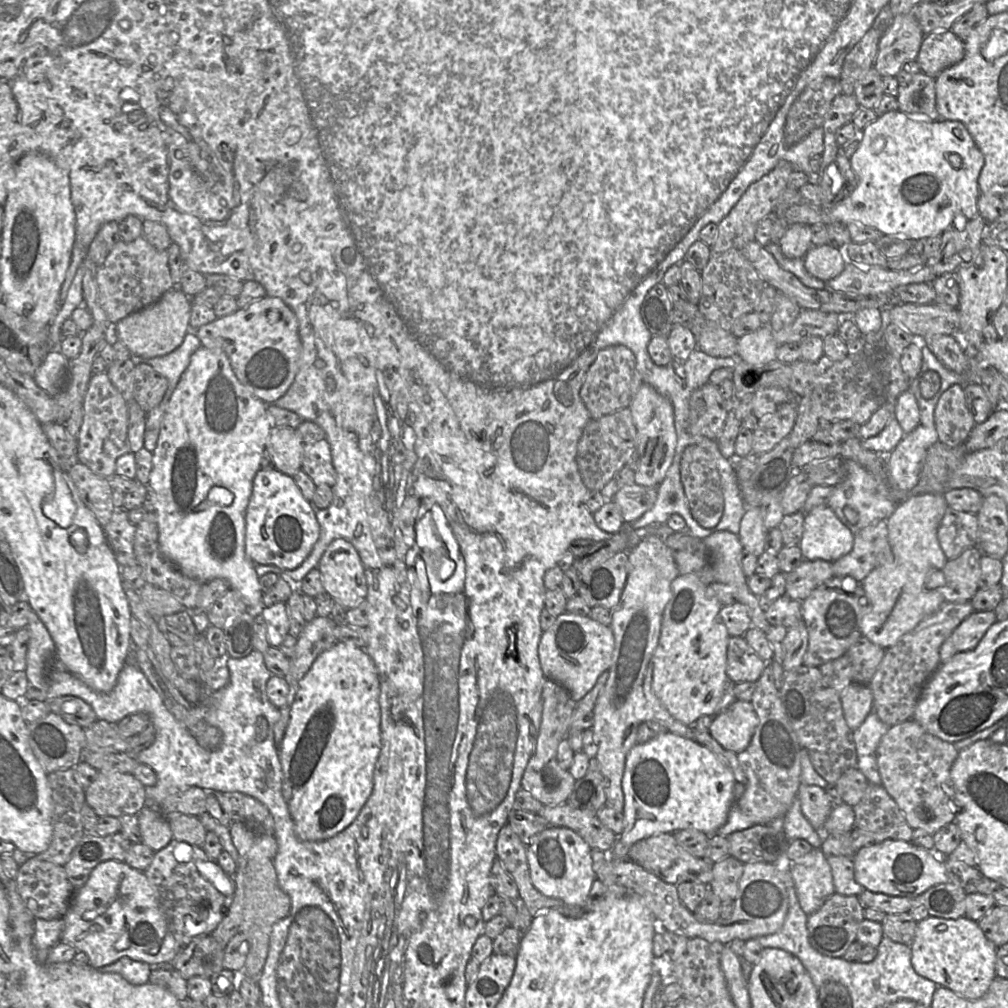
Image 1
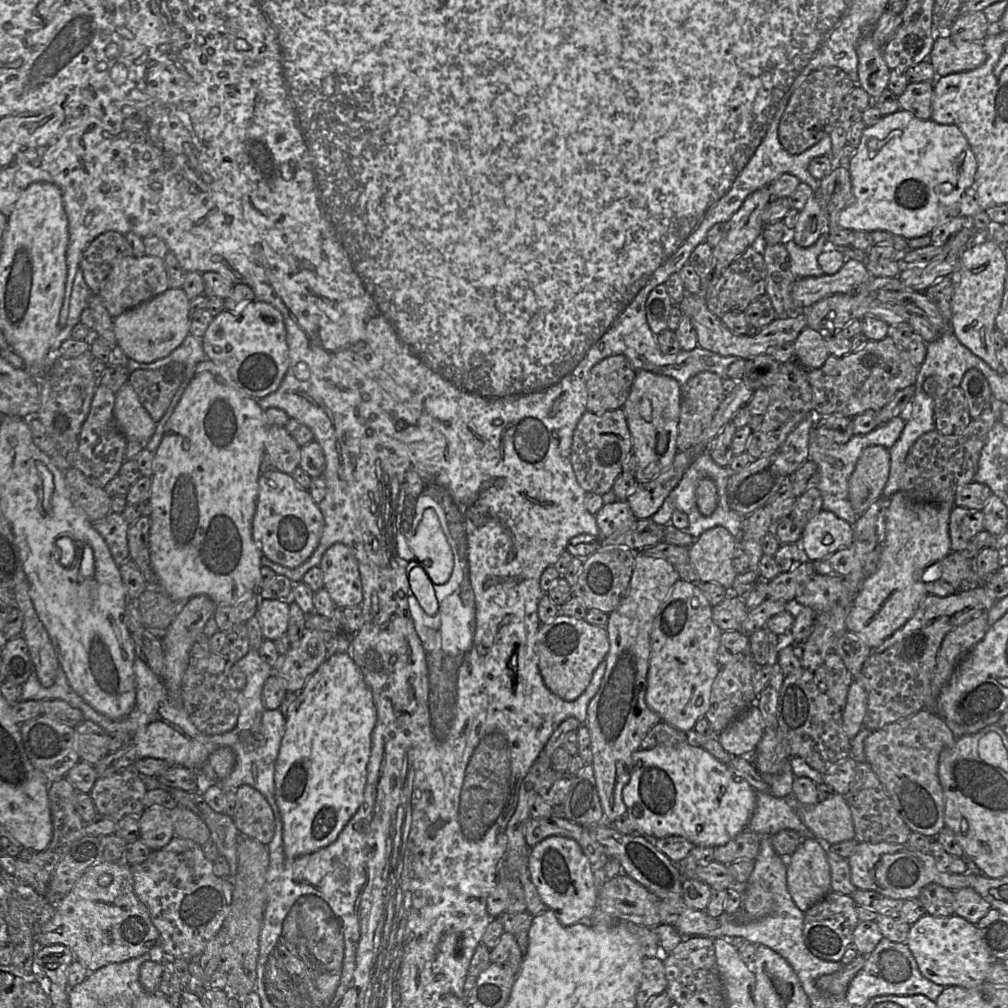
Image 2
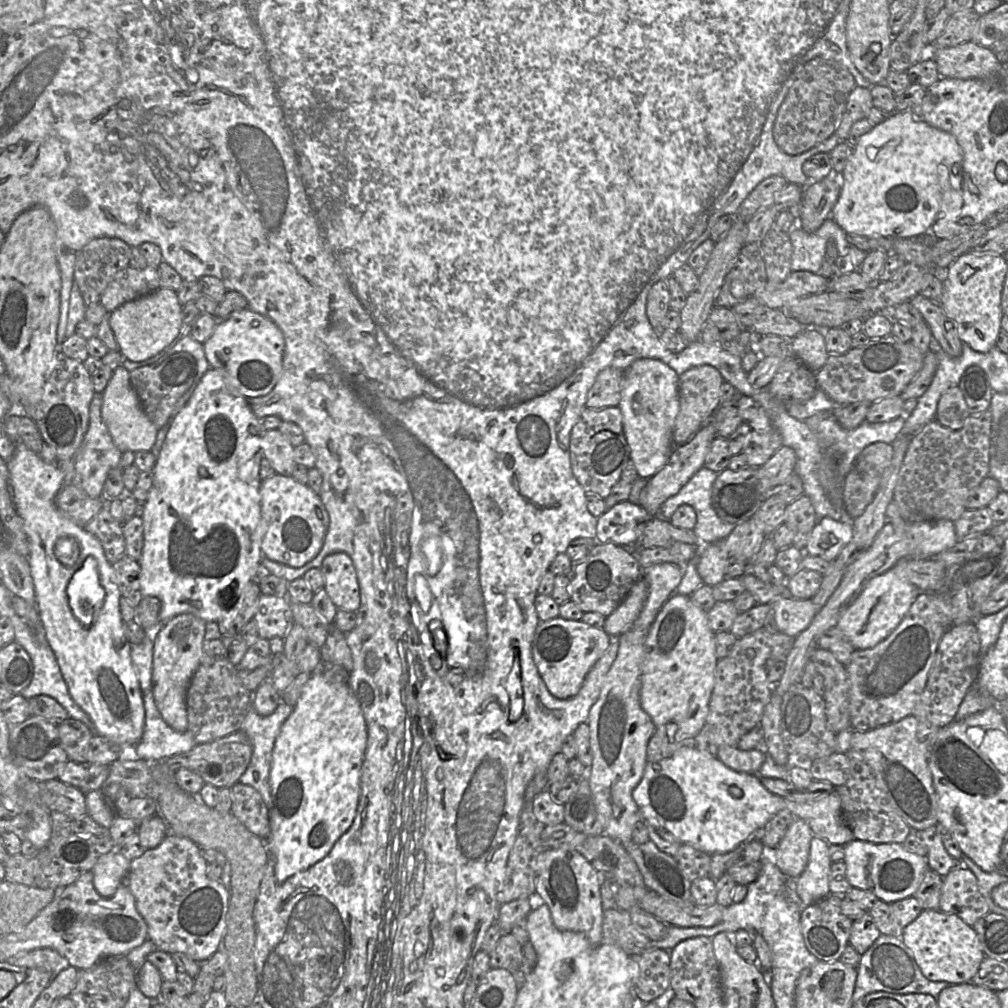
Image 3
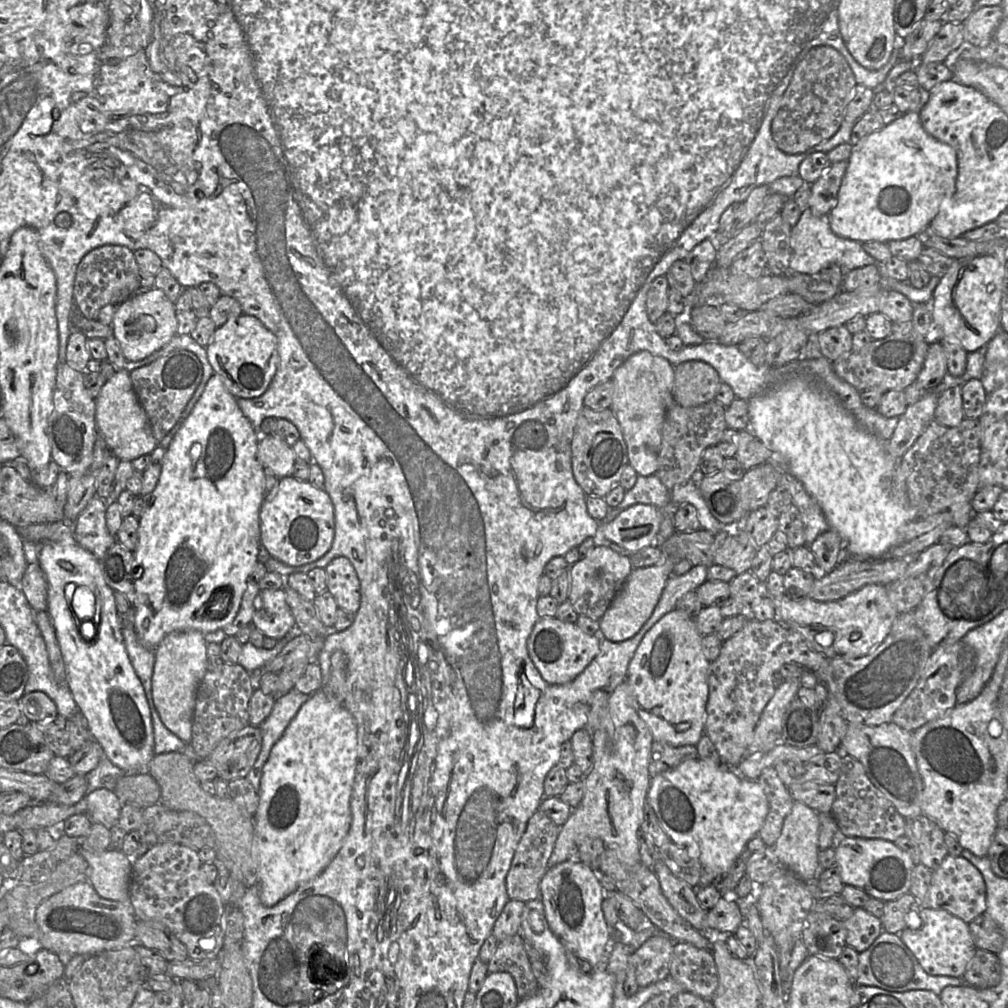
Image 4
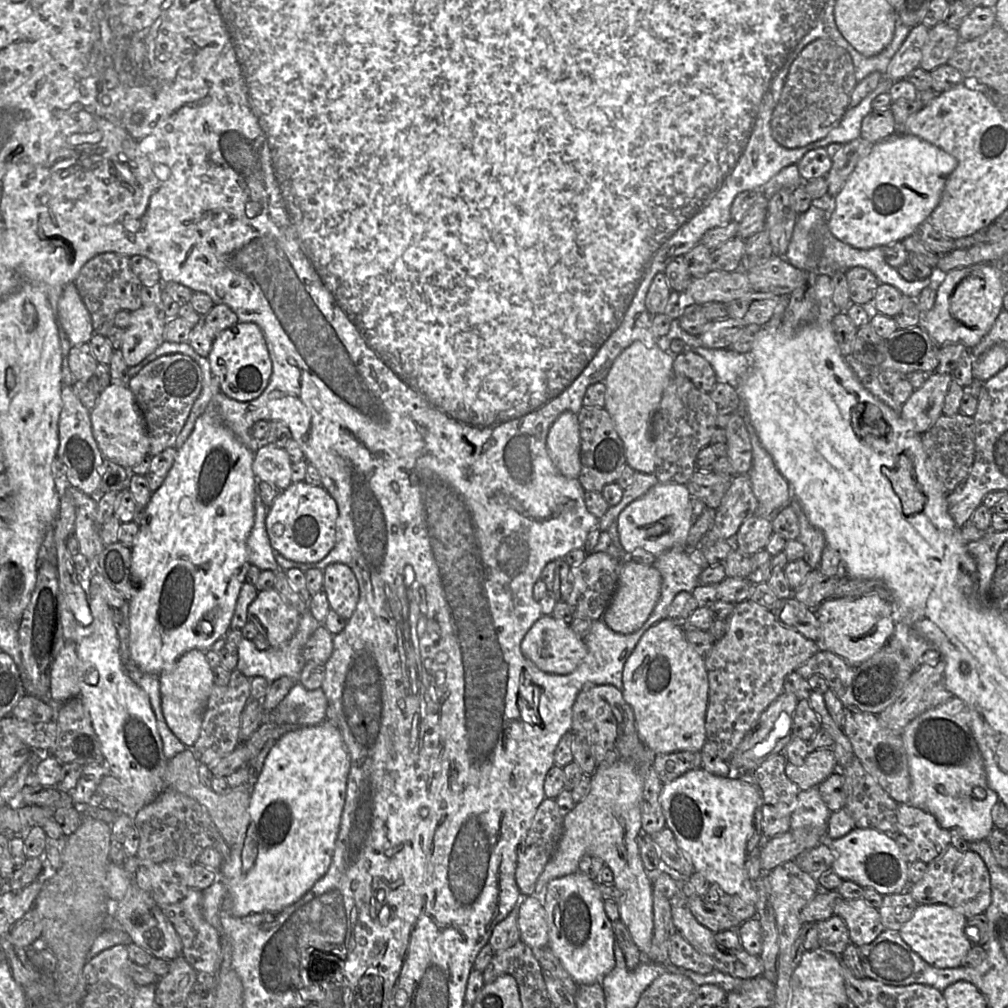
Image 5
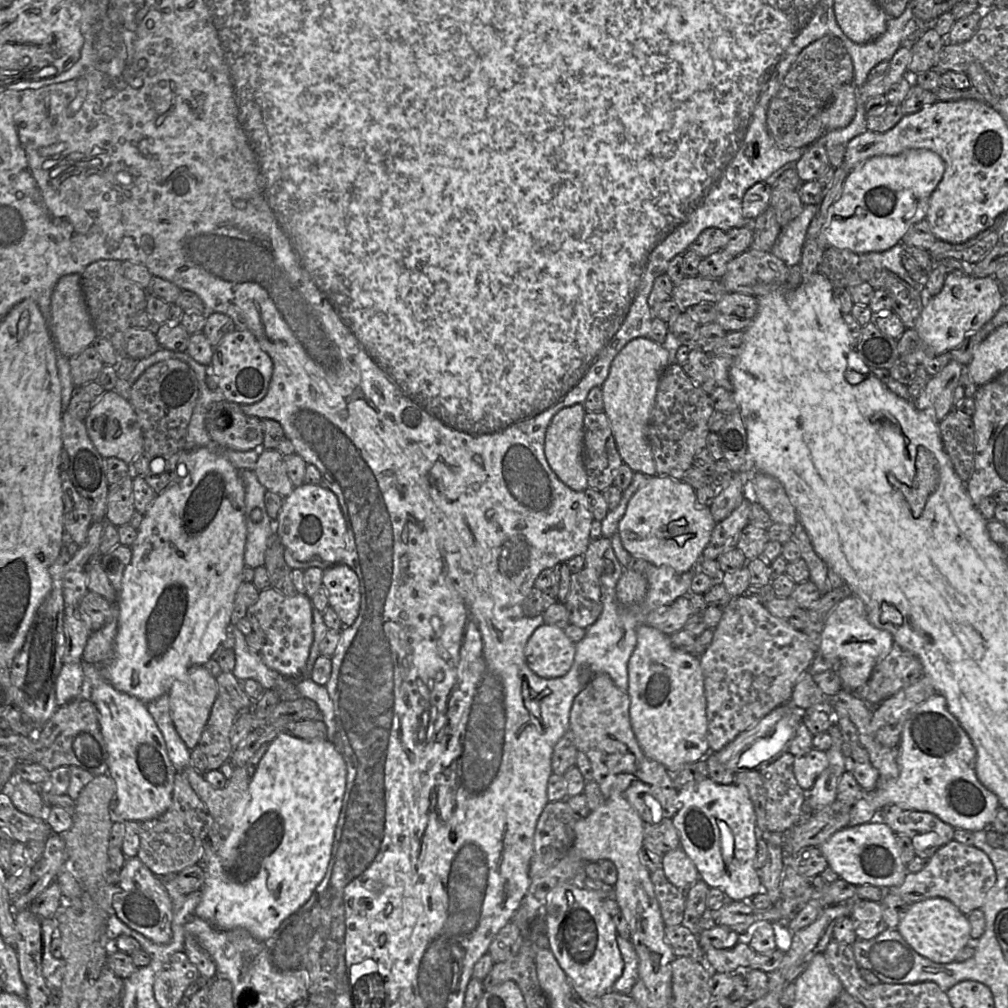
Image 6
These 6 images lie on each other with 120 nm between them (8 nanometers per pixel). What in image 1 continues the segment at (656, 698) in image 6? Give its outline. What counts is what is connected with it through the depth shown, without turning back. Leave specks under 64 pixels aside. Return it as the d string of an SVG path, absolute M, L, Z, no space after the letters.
M679 575L672 581L671 597L663 613L659 642L653 655L652 689L671 716L689 727L702 716L717 714L717 706L728 686L726 667L730 636L720 618L721 607L708 586L697 577Z

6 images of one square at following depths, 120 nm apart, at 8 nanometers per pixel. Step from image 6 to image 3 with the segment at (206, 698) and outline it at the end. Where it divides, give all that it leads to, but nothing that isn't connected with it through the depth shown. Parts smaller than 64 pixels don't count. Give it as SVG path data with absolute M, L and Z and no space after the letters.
M190 614L173 617L155 632L152 663L152 688L156 707L168 726L177 732L188 730L186 692L201 664L206 622Z

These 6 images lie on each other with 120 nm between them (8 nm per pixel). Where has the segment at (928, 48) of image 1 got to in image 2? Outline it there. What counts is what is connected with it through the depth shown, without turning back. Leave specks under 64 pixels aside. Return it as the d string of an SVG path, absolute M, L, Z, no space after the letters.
M937 32L928 56L937 77L974 70L986 59L983 43L961 40L946 32Z

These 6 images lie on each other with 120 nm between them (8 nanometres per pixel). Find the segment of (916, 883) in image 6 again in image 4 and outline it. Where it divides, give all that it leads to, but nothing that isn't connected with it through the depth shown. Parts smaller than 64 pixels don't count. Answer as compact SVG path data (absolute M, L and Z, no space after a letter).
M948 854L941 865L932 871L928 892L922 908L945 910L966 923L983 914L986 910L986 885L981 872L966 858Z

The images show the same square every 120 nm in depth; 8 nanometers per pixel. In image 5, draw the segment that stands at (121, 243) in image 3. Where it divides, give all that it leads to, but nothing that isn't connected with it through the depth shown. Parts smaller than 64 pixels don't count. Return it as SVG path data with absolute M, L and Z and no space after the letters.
M105 252L87 261L76 280L76 288L92 320L95 334L107 336L114 325L115 315L121 311L134 311L142 306L142 283L130 266L130 255Z

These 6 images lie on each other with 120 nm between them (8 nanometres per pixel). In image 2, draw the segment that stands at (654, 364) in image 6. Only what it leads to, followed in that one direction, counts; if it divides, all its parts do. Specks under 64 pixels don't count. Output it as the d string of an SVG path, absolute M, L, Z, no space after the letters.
M638 370L630 393L622 410L632 438L632 454L637 458L637 483L646 483L662 472L673 462L679 451L677 448L678 423L680 416L679 383L665 375Z

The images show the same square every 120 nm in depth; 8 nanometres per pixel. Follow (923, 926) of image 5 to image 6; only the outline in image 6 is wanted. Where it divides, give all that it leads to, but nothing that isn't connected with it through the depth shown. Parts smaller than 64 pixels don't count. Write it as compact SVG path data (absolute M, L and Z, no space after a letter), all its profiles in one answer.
M941 897L912 903L897 930L918 954L936 963L954 962L959 951L967 946L971 938L967 916L952 902Z

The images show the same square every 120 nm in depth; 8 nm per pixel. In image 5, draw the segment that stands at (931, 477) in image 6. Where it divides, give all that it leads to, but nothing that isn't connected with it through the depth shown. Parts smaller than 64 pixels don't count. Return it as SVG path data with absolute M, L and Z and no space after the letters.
M905 455L901 456L894 468L882 466L882 471L899 497L904 514L913 515L924 508L925 496L913 479L912 463Z

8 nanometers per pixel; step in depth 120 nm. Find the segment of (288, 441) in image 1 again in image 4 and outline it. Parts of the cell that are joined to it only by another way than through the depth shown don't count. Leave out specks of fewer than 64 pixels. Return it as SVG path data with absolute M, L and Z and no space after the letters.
M274 434L259 436L257 456L263 467L270 469L277 477L293 476L296 463L294 450Z

